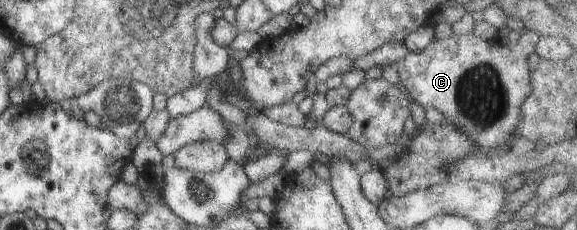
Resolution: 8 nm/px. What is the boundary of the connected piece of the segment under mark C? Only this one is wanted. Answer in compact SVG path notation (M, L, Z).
M525 30L512 43L485 42L470 32L433 39L423 50L408 52L396 63L397 86L423 109L436 109L471 142L491 153L505 152L520 119L519 107L531 90L526 57L534 51L538 36L535 31Z

